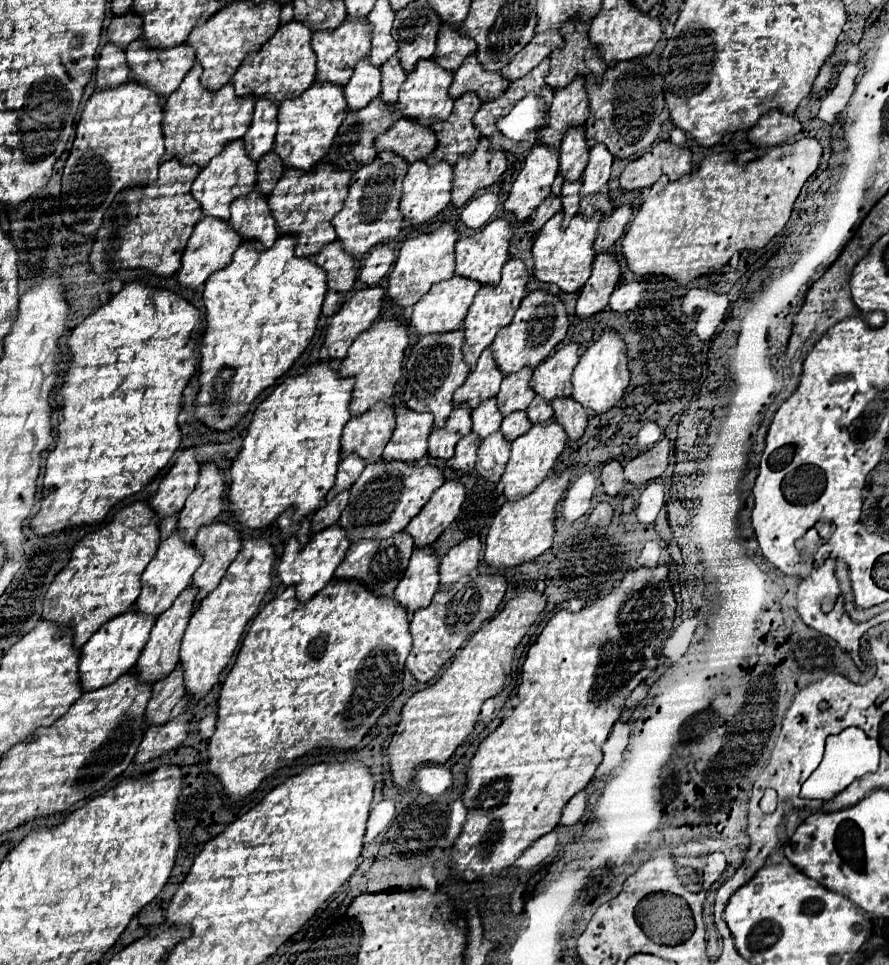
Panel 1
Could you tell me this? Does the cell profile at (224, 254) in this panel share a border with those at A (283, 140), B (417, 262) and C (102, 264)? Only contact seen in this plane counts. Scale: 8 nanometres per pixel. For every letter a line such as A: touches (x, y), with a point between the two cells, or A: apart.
A: apart
B: apart
C: touches (187, 241)

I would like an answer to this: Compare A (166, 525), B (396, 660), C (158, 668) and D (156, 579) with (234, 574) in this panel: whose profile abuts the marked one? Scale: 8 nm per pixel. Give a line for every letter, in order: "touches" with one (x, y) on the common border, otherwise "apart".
A: apart
B: touches (248, 624)
C: touches (183, 635)
D: apart

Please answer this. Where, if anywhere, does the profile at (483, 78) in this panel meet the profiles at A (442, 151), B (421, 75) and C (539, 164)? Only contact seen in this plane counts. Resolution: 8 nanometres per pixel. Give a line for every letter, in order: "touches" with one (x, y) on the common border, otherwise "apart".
A: touches (473, 94)
B: touches (450, 86)
C: apart

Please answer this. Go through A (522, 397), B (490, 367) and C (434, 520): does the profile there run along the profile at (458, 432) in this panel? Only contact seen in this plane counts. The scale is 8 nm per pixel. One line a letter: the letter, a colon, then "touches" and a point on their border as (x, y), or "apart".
A: apart
B: touches (465, 404)
C: apart

